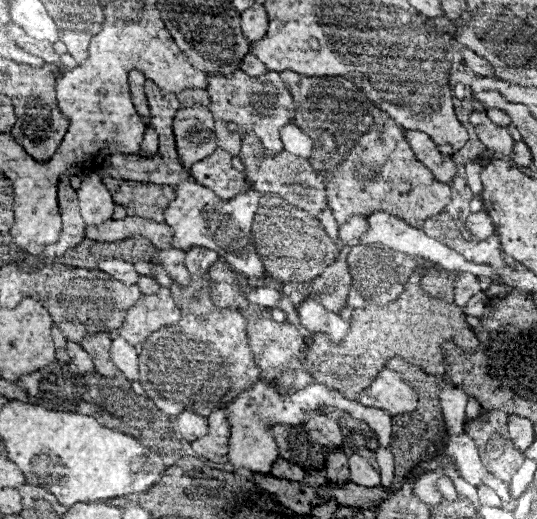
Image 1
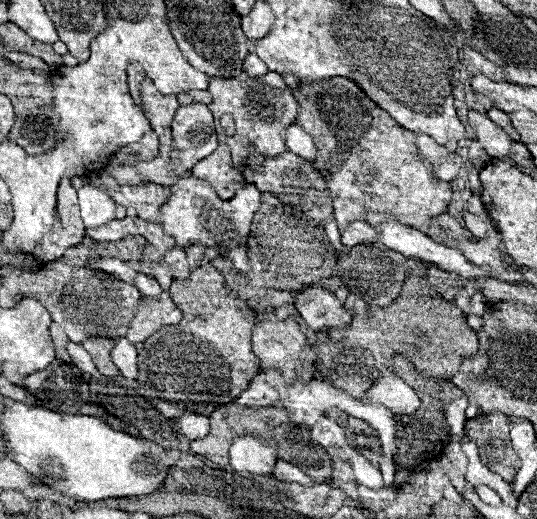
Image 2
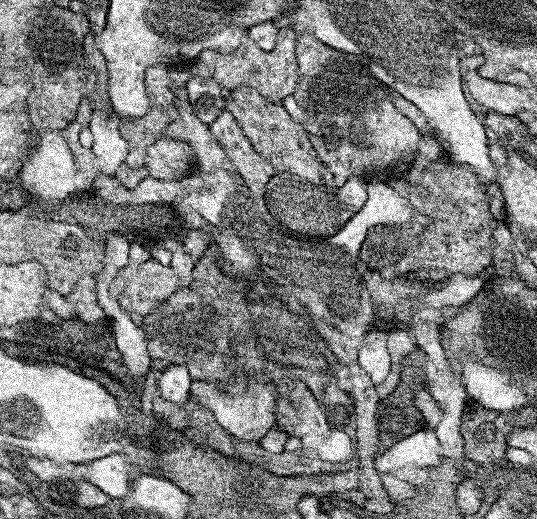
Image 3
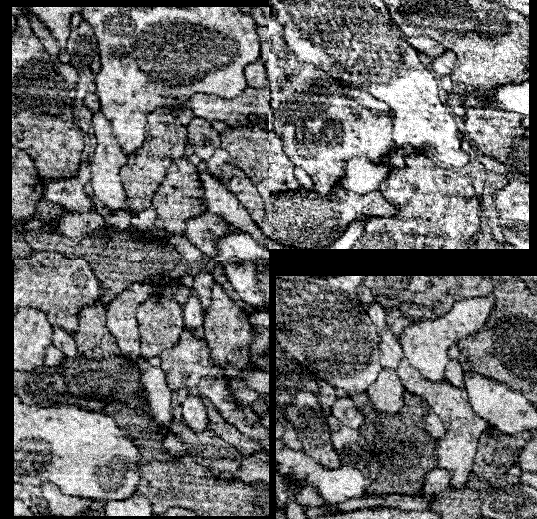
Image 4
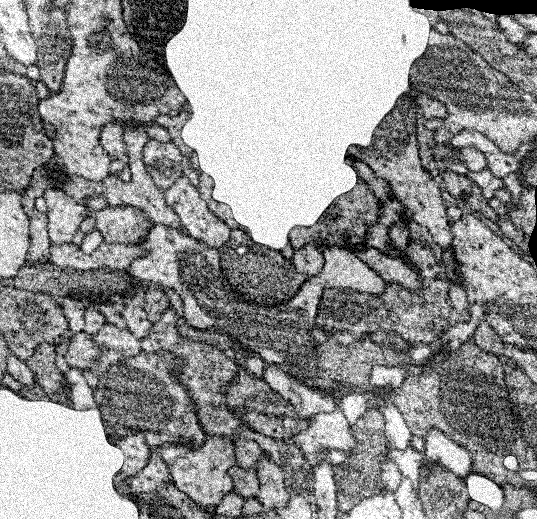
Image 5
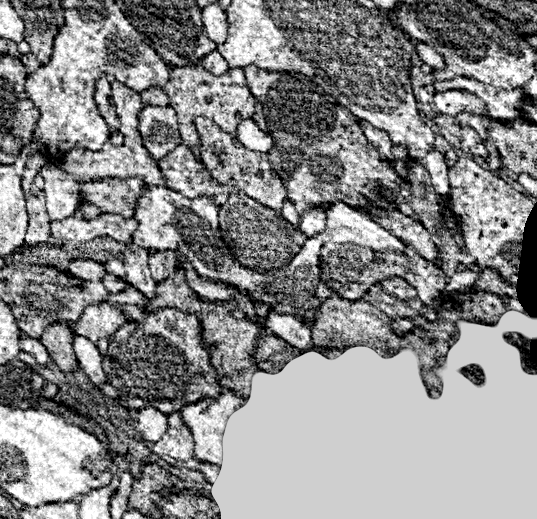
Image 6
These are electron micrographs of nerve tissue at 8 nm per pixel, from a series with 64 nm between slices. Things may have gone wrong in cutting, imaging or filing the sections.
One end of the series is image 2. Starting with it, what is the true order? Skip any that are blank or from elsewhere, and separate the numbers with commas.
2, 1, 6, 5, 3, 4

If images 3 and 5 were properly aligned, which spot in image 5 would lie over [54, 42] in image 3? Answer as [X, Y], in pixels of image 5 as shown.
[9, 107]

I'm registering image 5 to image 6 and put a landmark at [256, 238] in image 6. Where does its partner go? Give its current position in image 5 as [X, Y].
[253, 278]

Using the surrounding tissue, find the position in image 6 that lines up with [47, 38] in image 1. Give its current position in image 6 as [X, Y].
[12, 35]

